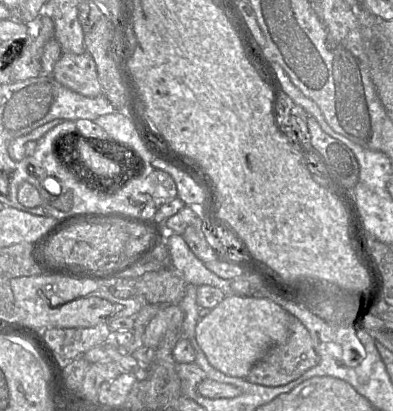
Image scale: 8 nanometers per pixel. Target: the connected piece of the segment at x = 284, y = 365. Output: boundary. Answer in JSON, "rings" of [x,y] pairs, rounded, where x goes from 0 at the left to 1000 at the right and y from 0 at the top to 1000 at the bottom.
{"rings":[[[740,764],[733,781],[733,803],[735,818],[730,830],[687,847],[639,895],[631,912],[623,917],[631,929],[679,942],[720,939],[761,920],[781,900],[809,886],[812,866],[802,854],[784,803]]]}

